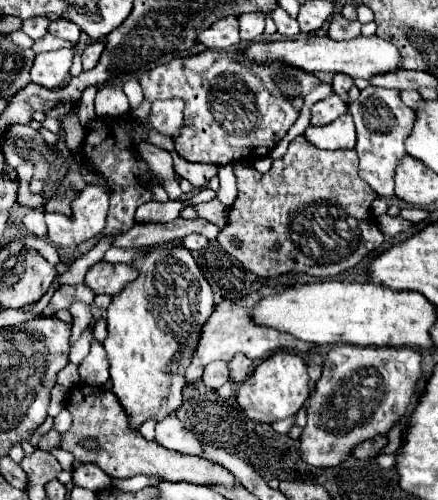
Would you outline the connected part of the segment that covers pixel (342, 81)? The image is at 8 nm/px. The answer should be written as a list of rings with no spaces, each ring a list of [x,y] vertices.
[[[339,72],[339,74],[333,74],[331,86],[333,86],[335,94],[341,96],[341,98],[347,102],[347,90],[353,86],[353,78],[351,78],[351,76],[343,76],[341,72]]]

